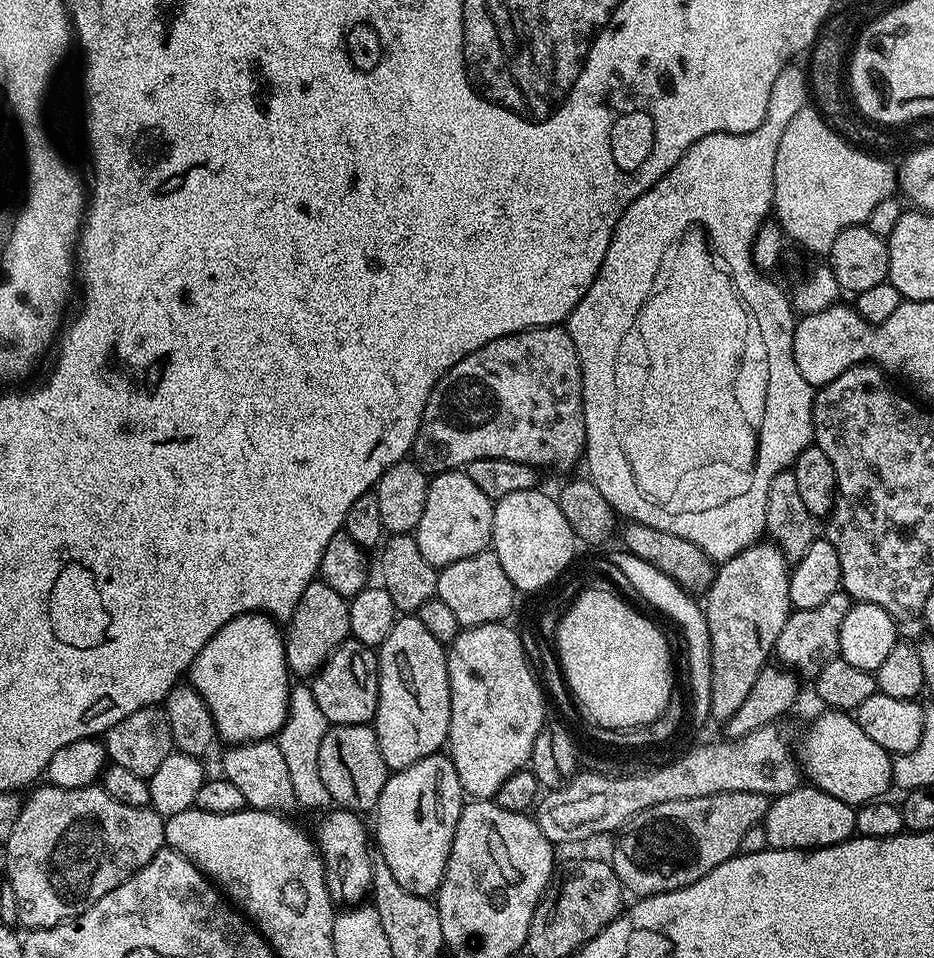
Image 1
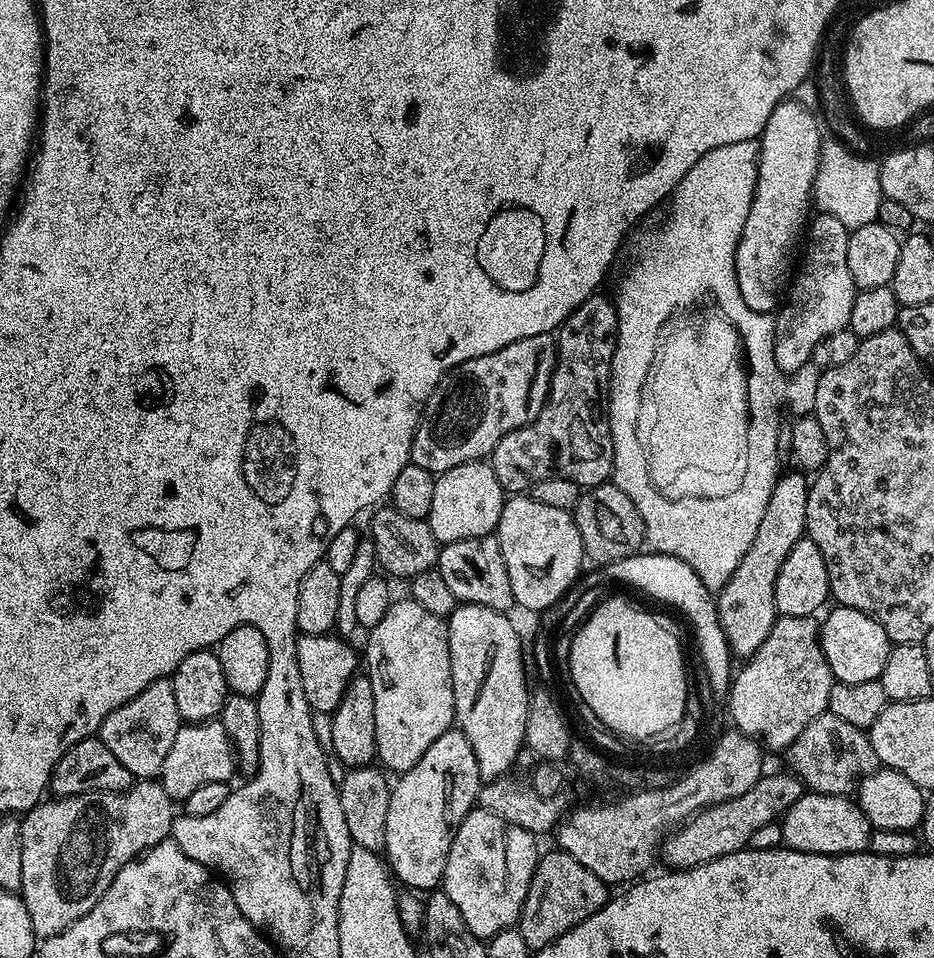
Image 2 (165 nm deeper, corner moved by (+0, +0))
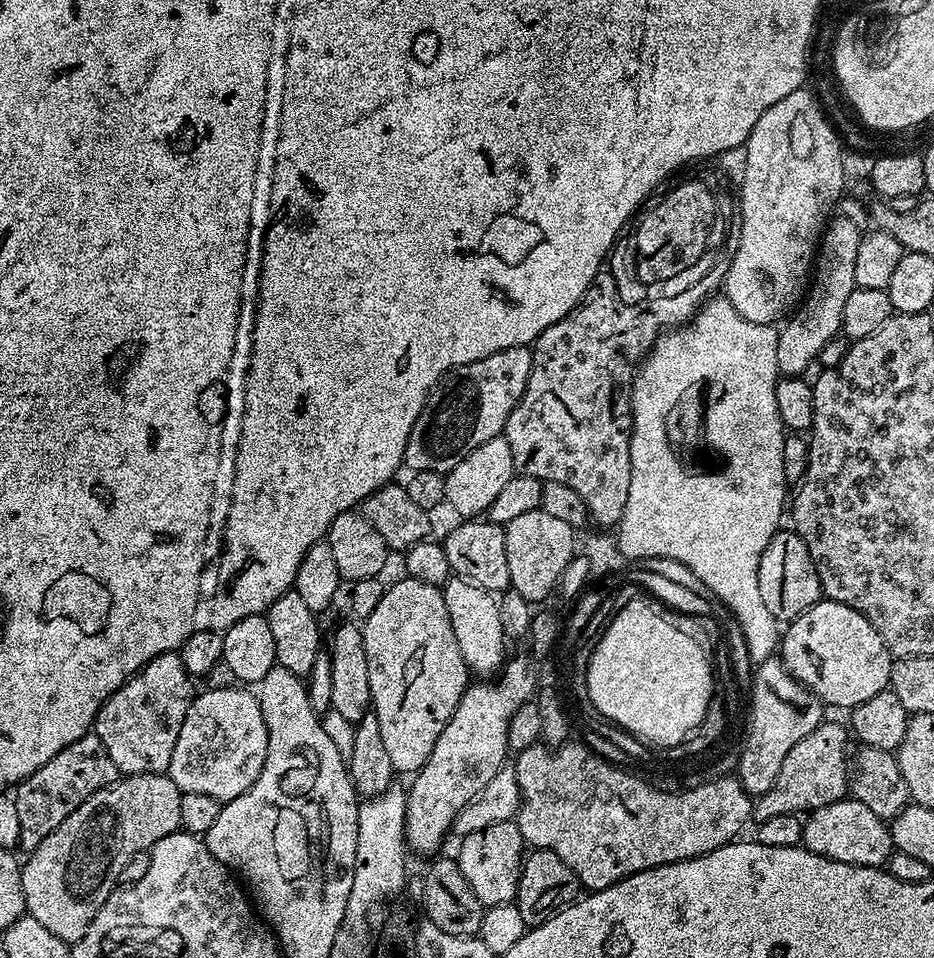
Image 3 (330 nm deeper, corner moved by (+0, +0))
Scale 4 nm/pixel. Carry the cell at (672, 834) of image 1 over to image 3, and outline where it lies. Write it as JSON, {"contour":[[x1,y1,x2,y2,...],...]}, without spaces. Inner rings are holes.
{"contour":[[822,722,790,754,782,758,782,770,774,778,774,786,766,794,755,797,754,816,757,821,774,818,777,814,807,814,816,808,830,806,845,799,850,792,850,732,840,724]]}

